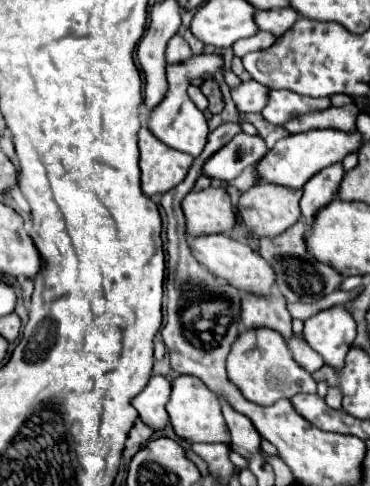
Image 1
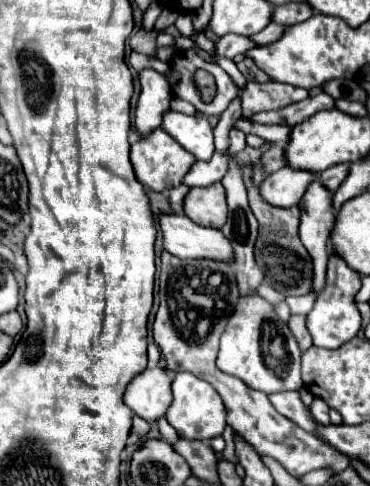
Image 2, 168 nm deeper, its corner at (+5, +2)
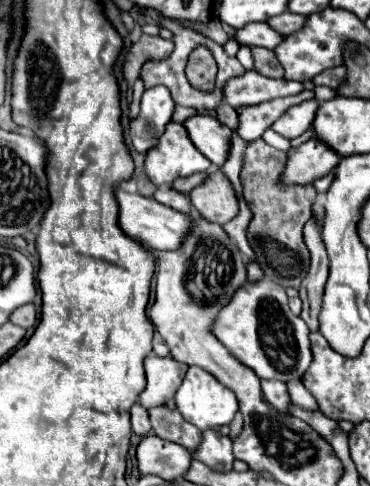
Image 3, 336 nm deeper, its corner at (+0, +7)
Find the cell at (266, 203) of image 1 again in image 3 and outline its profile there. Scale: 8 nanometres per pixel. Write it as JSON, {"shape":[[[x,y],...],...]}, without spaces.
{"shape":[[[316,136],[298,148],[288,150],[288,164],[284,170],[286,184],[310,184],[316,178],[332,172],[340,156]]]}

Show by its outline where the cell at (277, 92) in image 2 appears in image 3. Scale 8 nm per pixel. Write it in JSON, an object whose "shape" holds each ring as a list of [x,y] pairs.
{"shape":[[[248,70],[242,76],[230,78],[224,84],[222,98],[232,108],[240,108],[244,104],[260,104],[264,100],[292,96],[300,90],[304,90],[304,86],[300,82],[290,82],[284,78],[274,80],[274,78],[258,74],[256,70]]]}

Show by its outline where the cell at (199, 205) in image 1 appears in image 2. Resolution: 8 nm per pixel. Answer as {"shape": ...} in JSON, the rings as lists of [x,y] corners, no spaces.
{"shape":[[[221,183],[211,187],[193,187],[183,203],[183,213],[203,227],[223,227],[227,219],[225,189]]]}

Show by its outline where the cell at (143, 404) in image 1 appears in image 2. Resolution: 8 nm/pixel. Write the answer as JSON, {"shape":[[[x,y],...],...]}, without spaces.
{"shape":[[[159,367],[145,369],[129,383],[123,401],[141,419],[155,423],[171,403],[171,381]]]}

